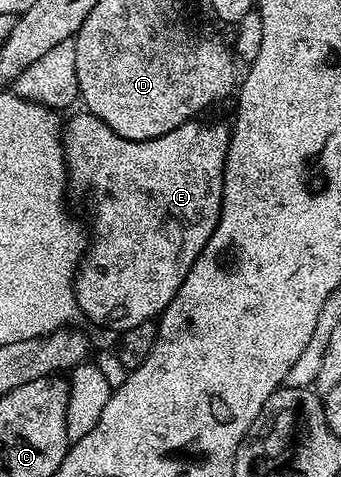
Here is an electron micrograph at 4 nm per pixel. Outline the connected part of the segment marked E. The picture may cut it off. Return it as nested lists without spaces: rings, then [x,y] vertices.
[[[79,112],[72,119],[65,121],[62,126],[62,137],[64,140],[64,162],[68,165],[68,180],[73,187],[80,190],[88,190],[88,198],[92,201],[92,230],[90,226],[90,241],[80,264],[76,271],[76,303],[83,317],[88,317],[96,326],[105,326],[108,330],[123,332],[134,328],[143,322],[153,321],[157,316],[163,314],[164,309],[174,300],[178,288],[182,288],[182,280],[186,280],[186,272],[198,260],[202,248],[206,248],[206,240],[214,232],[214,228],[220,219],[220,205],[224,199],[224,165],[228,155],[228,140],[230,130],[227,125],[220,122],[212,122],[207,126],[204,120],[193,120],[174,128],[174,132],[166,132],[157,139],[150,140],[128,140],[118,136],[98,116],[87,112]]]

